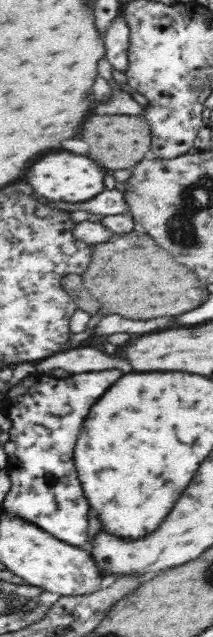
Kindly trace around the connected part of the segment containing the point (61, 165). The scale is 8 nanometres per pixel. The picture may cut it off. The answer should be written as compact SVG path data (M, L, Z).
M71 152L49 154L37 160L33 166L29 166L25 172L25 180L33 188L33 194L49 200L65 200L65 202L85 202L97 196L99 192L103 192L103 176L105 172L93 160Z

